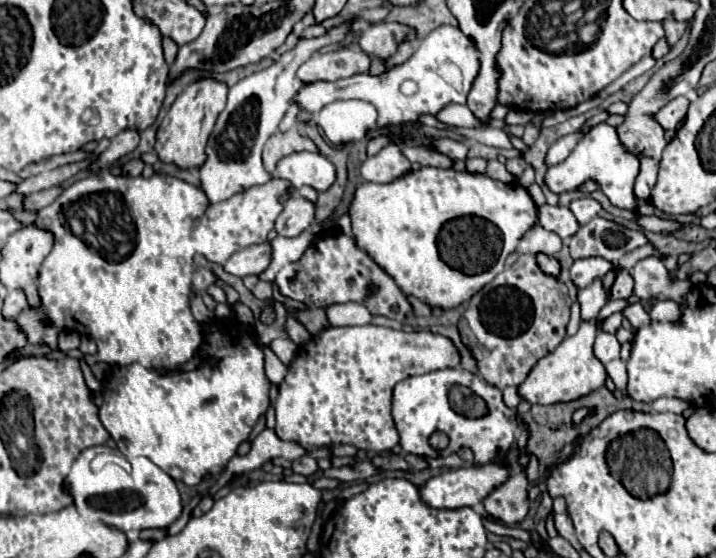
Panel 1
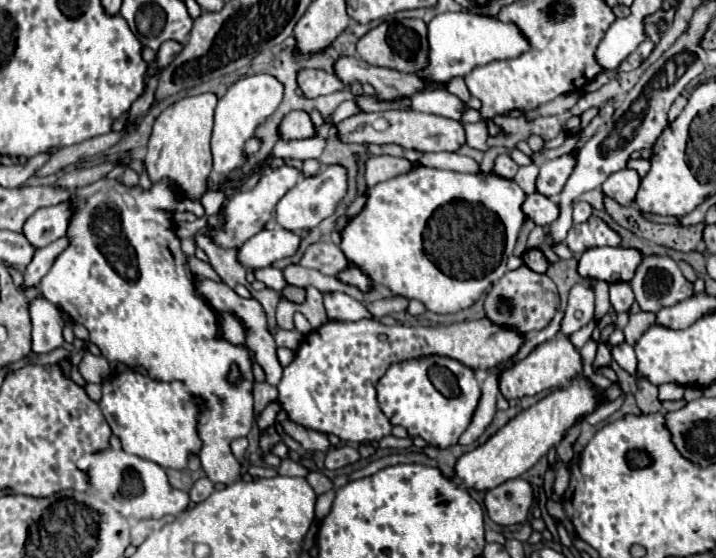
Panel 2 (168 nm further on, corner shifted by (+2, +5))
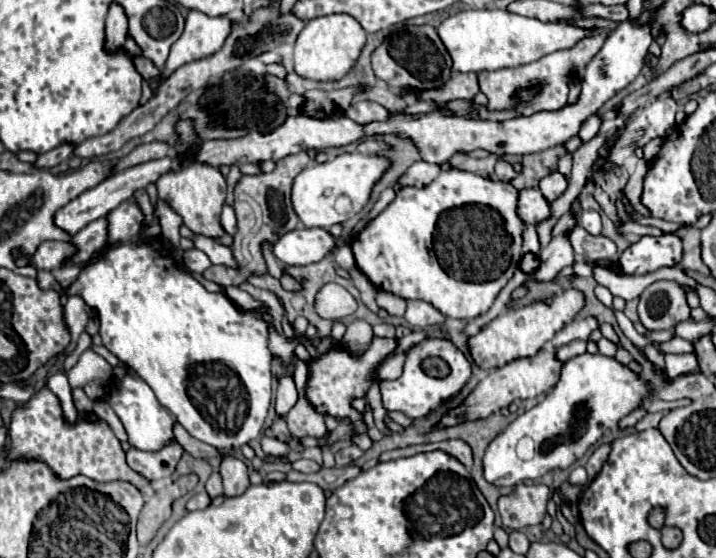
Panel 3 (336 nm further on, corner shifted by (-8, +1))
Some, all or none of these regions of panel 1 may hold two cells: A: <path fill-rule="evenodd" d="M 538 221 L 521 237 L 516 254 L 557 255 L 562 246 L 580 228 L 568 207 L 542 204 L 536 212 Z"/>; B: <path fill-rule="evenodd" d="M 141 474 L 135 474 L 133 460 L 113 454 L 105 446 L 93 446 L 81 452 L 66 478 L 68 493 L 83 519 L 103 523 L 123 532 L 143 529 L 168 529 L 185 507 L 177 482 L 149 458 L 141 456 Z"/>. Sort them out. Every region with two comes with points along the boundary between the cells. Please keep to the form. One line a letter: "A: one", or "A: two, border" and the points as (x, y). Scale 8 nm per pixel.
A: two, border (537, 223), (546, 229), (554, 231), (566, 240)
B: one

